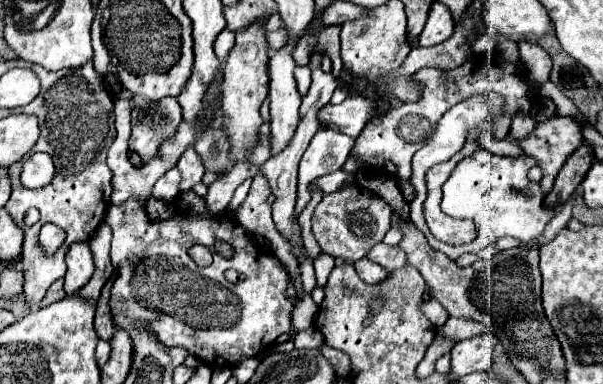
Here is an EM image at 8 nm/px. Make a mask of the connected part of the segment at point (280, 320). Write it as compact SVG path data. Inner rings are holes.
M137 197L127 199L127 201L125 201L123 205L119 205L119 207L111 205L111 207L109 207L109 213L105 215L105 221L113 227L111 263L113 263L115 271L117 271L117 277L115 277L113 285L111 285L109 307L111 307L113 325L115 325L117 329L123 329L123 331L129 331L129 329L133 329L133 327L139 329L139 321L143 321L143 319L145 319L145 321L151 321L151 329L153 329L153 333L155 333L155 337L157 337L159 343L169 345L169 347L185 347L191 355L195 355L199 361L203 361L203 363L207 363L207 365L211 365L211 367L233 367L233 365L241 363L243 359L261 355L271 343L275 343L275 339L277 339L279 335L289 333L289 329L291 329L291 301L289 301L289 297L285 297L285 289L287 289L287 283L289 283L289 275L287 275L287 271L279 265L279 261L277 261L269 251L257 247L257 245L249 239L247 231L245 231L239 223L235 223L235 221L231 221L231 219L221 219L221 217L205 219L205 217L199 217L199 215L191 215L191 217L175 215L173 219L167 219L167 221L151 221L151 219L147 217L145 205L143 205ZM215 241L225 241L225 243L229 243L229 245L233 247L233 257L231 257L231 259L225 259L225 257L221 257L221 255L217 255L217 253L215 253ZM191 243L201 243L201 245L205 245L205 247L211 249L211 253L213 253L213 263L211 263L209 267L197 267L197 265L187 257L187 249L189 249ZM227 269L239 271L239 273L243 275L243 279L237 281L237 283L225 283L225 285L221 285L221 279L223 279L221 275L223 275Z

